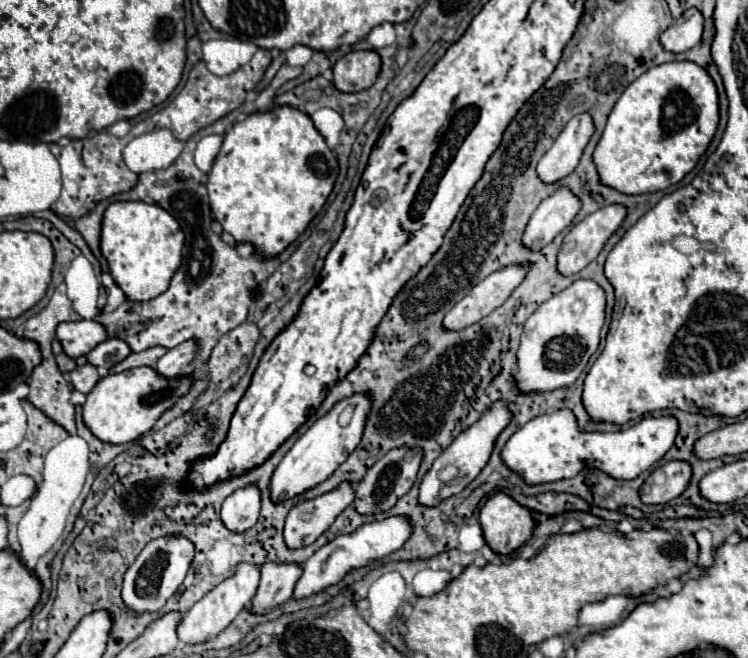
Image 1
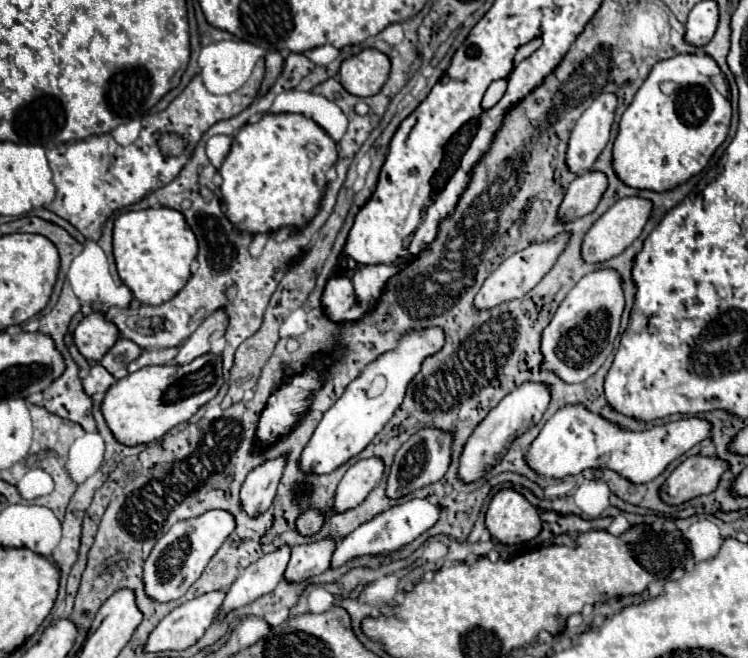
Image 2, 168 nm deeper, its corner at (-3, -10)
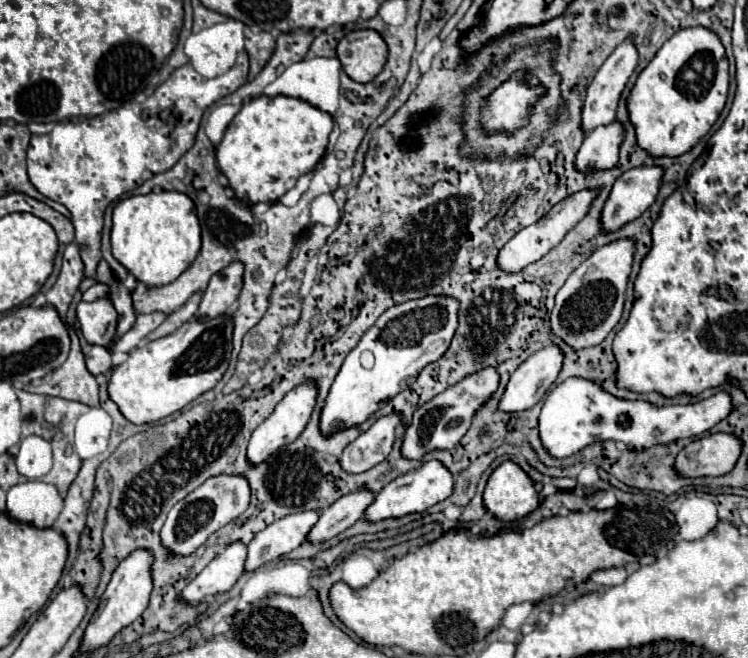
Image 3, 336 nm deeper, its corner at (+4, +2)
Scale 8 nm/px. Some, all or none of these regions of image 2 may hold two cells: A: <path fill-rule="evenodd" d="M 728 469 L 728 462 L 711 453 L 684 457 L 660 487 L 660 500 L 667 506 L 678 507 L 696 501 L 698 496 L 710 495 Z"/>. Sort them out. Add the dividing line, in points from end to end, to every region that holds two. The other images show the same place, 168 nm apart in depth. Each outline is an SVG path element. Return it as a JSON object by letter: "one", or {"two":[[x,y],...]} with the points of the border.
{"A":"one"}

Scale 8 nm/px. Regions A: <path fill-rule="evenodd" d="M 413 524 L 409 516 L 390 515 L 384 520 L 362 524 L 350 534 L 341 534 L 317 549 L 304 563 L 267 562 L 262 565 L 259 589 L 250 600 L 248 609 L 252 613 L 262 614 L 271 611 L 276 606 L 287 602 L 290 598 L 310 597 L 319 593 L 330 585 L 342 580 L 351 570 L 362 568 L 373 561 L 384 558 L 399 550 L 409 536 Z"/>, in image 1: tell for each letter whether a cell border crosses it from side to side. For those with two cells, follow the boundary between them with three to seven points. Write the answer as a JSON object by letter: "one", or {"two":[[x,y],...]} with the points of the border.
{"A":{"two":[[303,565],[302,573],[292,591],[293,596]]}}

